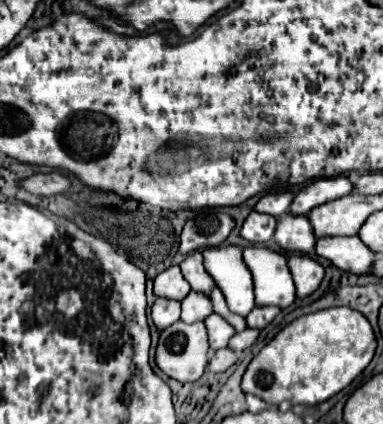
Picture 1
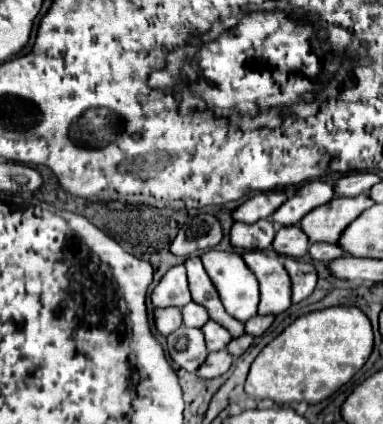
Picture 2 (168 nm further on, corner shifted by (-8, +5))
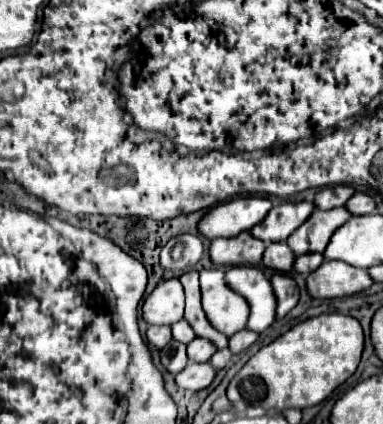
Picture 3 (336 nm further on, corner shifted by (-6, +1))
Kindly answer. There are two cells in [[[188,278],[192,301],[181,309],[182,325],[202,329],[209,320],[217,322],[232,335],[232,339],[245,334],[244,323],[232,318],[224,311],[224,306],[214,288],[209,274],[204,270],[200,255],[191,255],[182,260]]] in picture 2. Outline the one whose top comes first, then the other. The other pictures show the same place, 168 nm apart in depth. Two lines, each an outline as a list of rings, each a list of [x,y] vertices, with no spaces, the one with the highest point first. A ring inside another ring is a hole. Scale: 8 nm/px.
[[[191,255],[188,259],[182,260],[188,278],[188,287],[192,301],[204,306],[208,311],[209,320],[217,322],[232,335],[232,339],[239,338],[245,334],[244,323],[232,318],[224,311],[224,306],[214,288],[209,274],[204,270],[200,255]]]
[[[194,301],[189,302],[181,309],[182,325],[188,328],[202,329],[209,321],[208,311]]]

